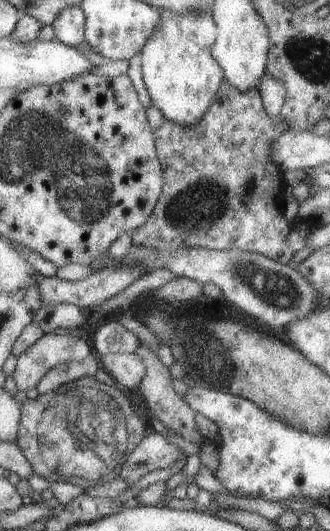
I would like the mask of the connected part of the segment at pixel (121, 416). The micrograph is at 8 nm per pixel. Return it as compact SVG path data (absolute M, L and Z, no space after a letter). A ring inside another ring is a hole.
M83 377L65 383L59 388L41 394L35 399L27 399L22 406L22 424L16 444L31 464L34 474L43 476L47 482L57 486L60 482L70 482L82 489L102 485L119 477L125 460L146 435L146 426L133 410L131 400L118 385L108 386L95 379Z

